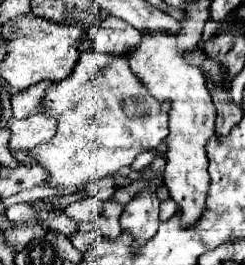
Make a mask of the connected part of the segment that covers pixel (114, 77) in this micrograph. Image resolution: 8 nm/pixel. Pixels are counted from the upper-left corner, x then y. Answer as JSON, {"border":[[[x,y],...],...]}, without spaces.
{"border":[[[89,51],[83,53],[73,75],[61,83],[53,83],[45,95],[45,113],[51,113],[59,119],[57,133],[49,143],[37,145],[33,149],[41,167],[51,175],[51,185],[67,193],[79,191],[89,181],[99,181],[109,173],[117,173],[123,167],[129,167],[135,157],[143,151],[157,147],[167,137],[167,109],[169,103],[159,103],[153,99],[141,79],[129,69],[131,55],[109,55]]]}

